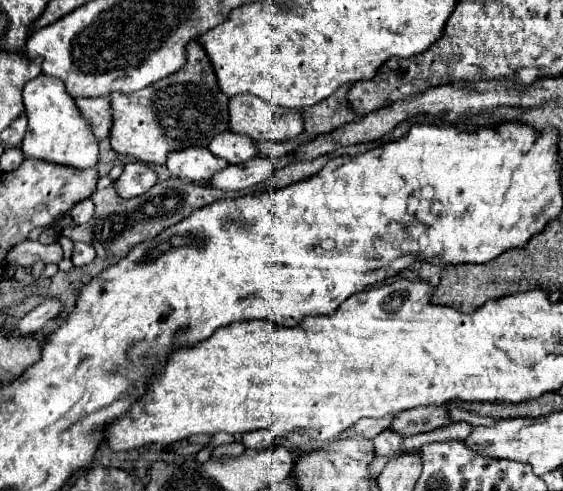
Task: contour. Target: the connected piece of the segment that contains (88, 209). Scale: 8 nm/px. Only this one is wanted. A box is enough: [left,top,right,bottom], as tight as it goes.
[70,199,94,225]

